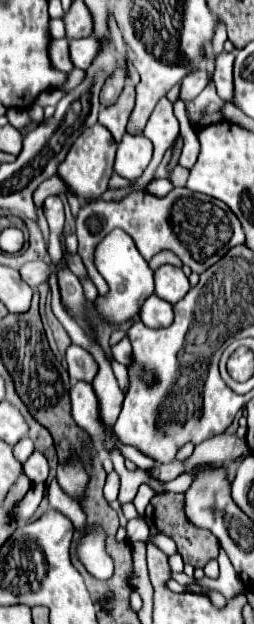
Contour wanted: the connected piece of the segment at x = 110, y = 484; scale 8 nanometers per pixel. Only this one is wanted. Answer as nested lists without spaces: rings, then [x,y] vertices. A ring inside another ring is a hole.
[[[111,472],[105,482],[105,500],[113,502],[113,500],[117,500],[117,494],[119,494],[119,474]]]

